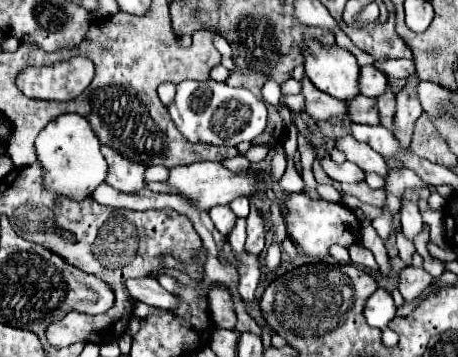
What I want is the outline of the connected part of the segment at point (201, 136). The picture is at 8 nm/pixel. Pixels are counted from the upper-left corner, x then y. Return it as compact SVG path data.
M214 80L180 82L176 86L174 102L170 102L166 108L168 108L168 114L170 114L172 122L176 124L178 132L192 144L206 142L206 144L214 144L214 146L238 146L240 142L252 142L266 128L266 104L258 96L254 96L250 90L232 88L224 82L214 82Z

